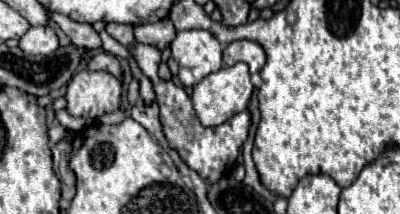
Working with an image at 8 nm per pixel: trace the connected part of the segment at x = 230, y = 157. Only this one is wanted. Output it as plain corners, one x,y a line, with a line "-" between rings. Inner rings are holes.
139,42
129,44
129,50
133,52
133,56
139,62
139,68
143,70
145,76
149,76
153,80
155,86
155,94
157,94
157,104
159,104
159,118
161,118
161,126
165,132
165,138
169,142
169,146
173,150
179,152
181,160
195,170
205,182
215,184
217,180
221,180
227,172
233,170
233,164
239,156
239,150
247,138
249,126
251,126
251,116
249,112
239,112
233,118
229,118
227,122
215,126
215,128
205,128
201,126
201,122
195,116
191,98
187,96
187,92
183,88
177,88
173,82
163,82
157,76
157,68
161,62
161,52
155,46
141,46

